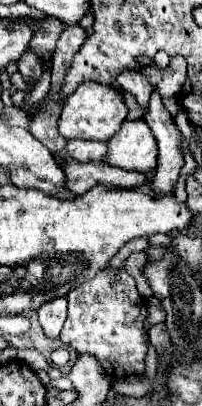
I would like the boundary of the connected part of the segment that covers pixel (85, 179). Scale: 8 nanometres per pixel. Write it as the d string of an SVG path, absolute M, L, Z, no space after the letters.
M67 160L63 168L67 176L67 188L75 194L85 194L93 186L109 186L109 188L139 188L147 184L143 172L131 172L123 168L109 166L105 162L75 162Z

